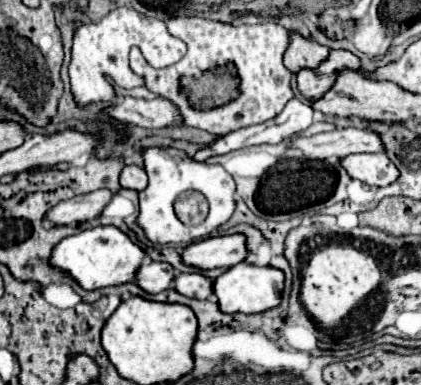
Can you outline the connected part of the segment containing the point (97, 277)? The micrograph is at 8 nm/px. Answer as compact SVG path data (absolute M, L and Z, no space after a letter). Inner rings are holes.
M97 226L91 230L83 230L75 236L63 238L51 254L51 264L65 270L85 290L95 290L135 280L135 272L139 272L139 264L143 264L145 256L145 250L133 244L131 238L117 226Z

